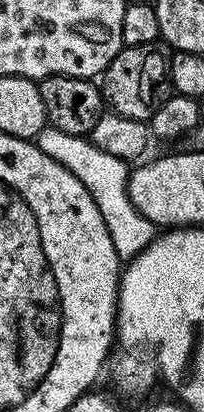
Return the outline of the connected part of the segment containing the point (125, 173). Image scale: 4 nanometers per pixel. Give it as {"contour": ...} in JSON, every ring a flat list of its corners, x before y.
{"contour":[[46,125,35,137,37,148,47,157,59,161,91,193,95,205,99,205,99,214,103,216,103,222,107,225,107,233,111,233,111,242,115,245,115,253,122,261,135,258,144,247,153,242,155,238,155,225,135,209,129,200,129,173,130,164,126,160,103,152,93,143,92,138,84,135,68,135,59,129]]}

